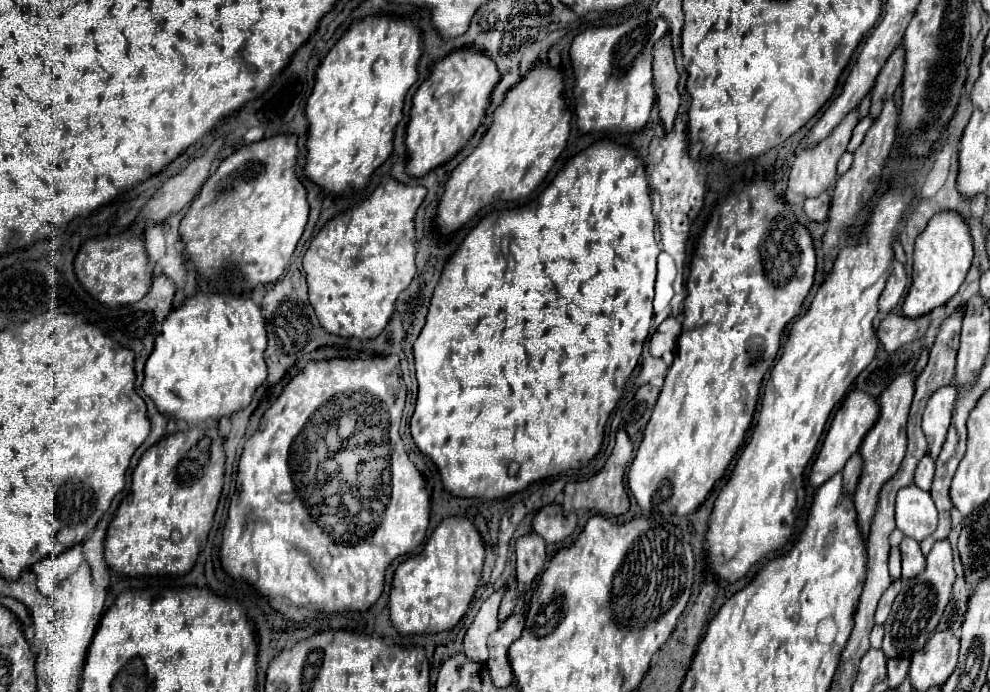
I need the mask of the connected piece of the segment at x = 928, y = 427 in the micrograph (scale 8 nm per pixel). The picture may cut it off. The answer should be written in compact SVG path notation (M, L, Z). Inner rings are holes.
M953 385L944 386L942 390L938 390L926 406L924 412L924 420L922 420L922 428L926 434L926 442L928 442L928 456L930 458L938 458L942 444L946 440L946 432L950 426L950 418L954 410L958 392Z

